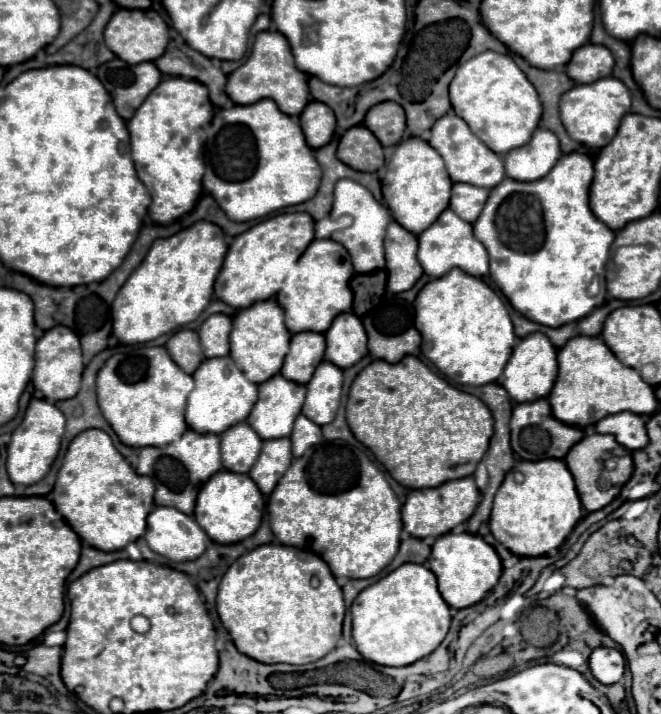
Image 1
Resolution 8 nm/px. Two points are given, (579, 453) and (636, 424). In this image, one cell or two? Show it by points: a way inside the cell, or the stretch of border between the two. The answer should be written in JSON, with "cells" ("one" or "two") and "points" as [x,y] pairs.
{"cells":"two","points":[[592,430],[596,431],[598,434],[614,436],[614,438],[616,438],[616,440],[621,445],[623,445],[624,448],[627,448],[631,451]]}

